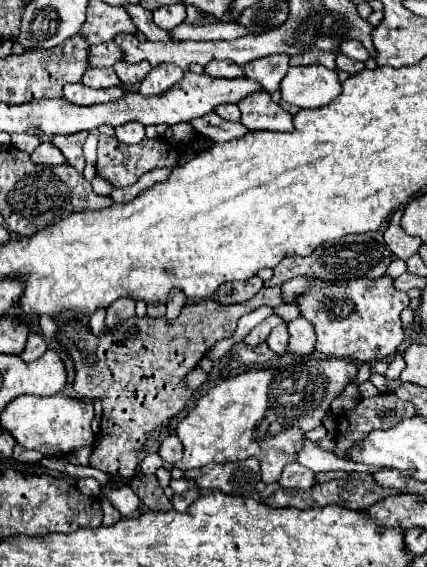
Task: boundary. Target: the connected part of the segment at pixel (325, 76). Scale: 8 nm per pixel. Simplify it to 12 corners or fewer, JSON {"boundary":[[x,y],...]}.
{"boundary":[[289,68],[283,100],[321,108],[341,94],[337,70]]}

